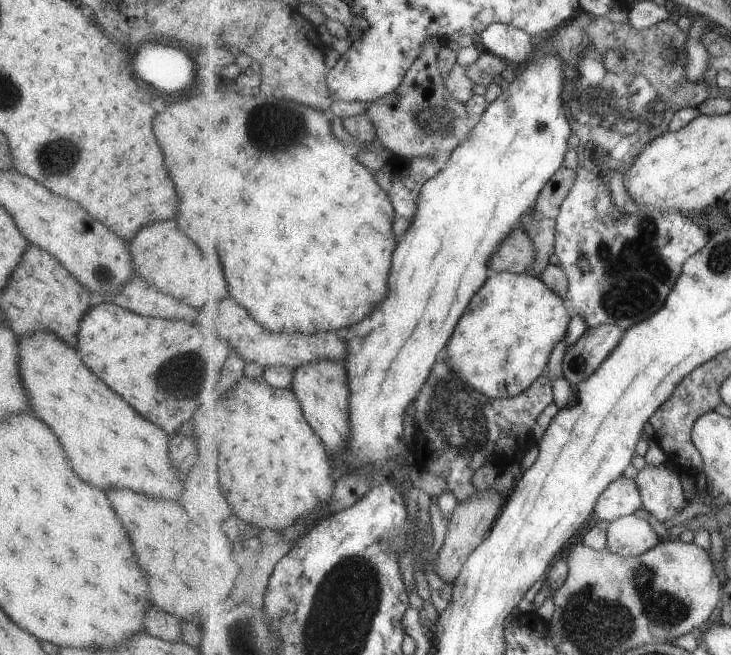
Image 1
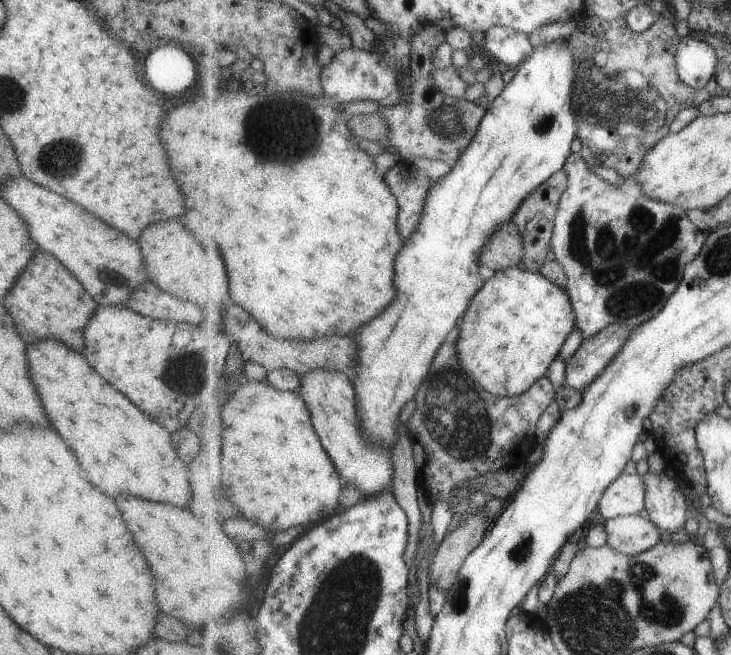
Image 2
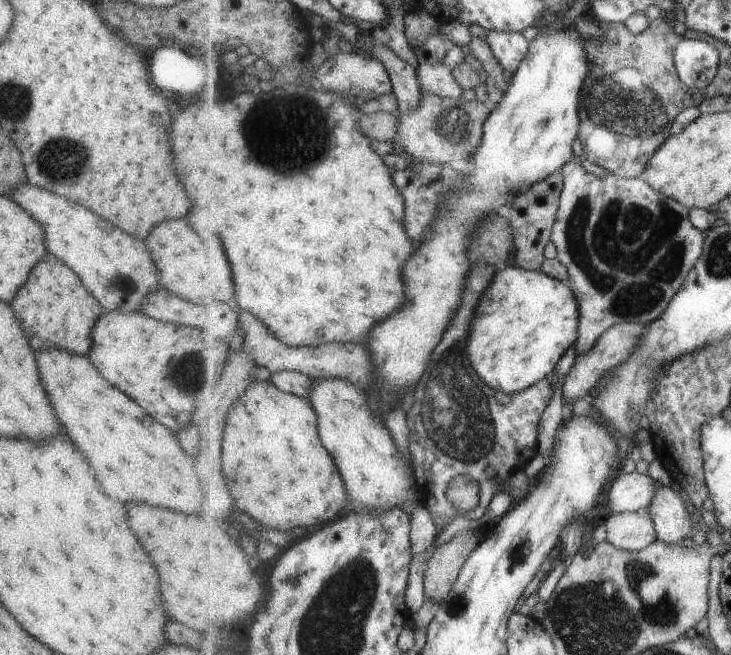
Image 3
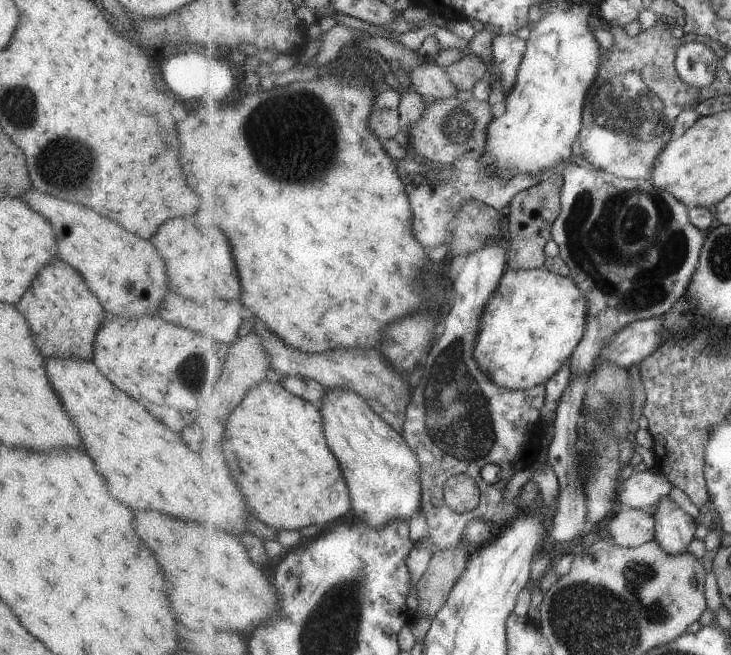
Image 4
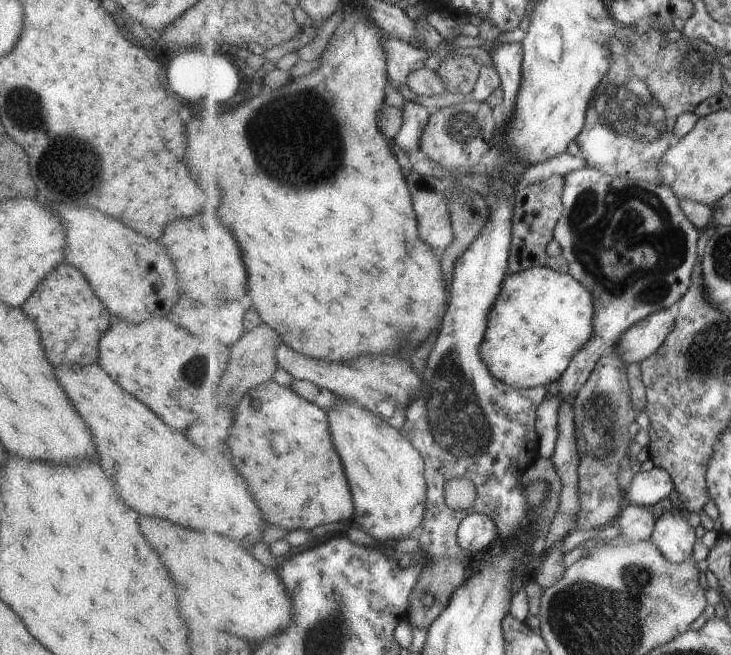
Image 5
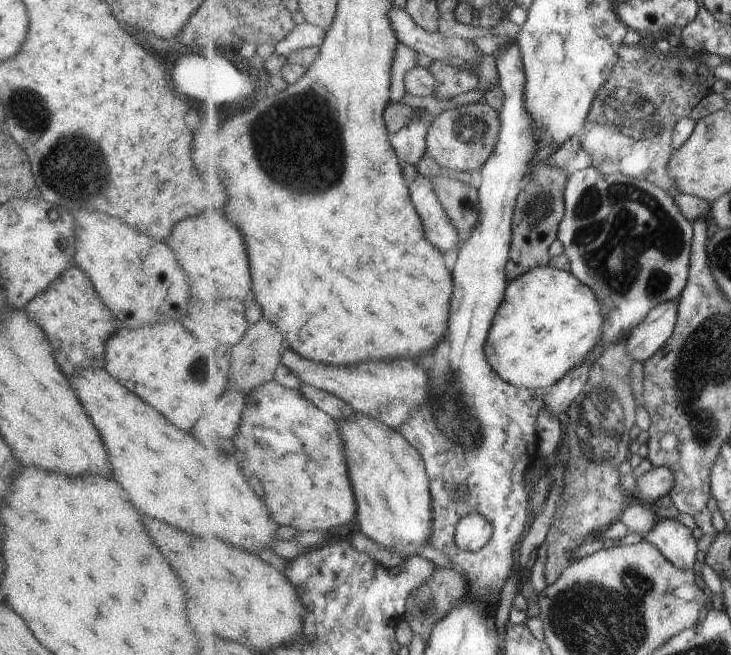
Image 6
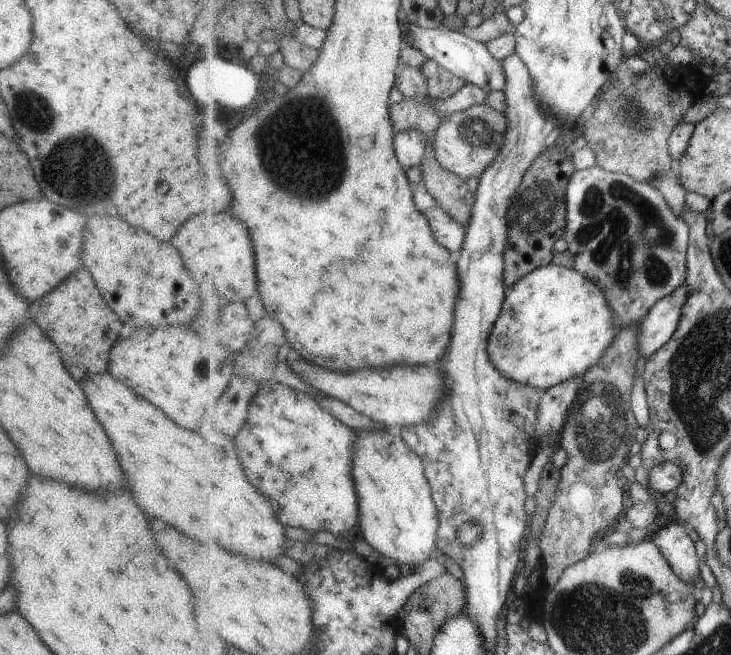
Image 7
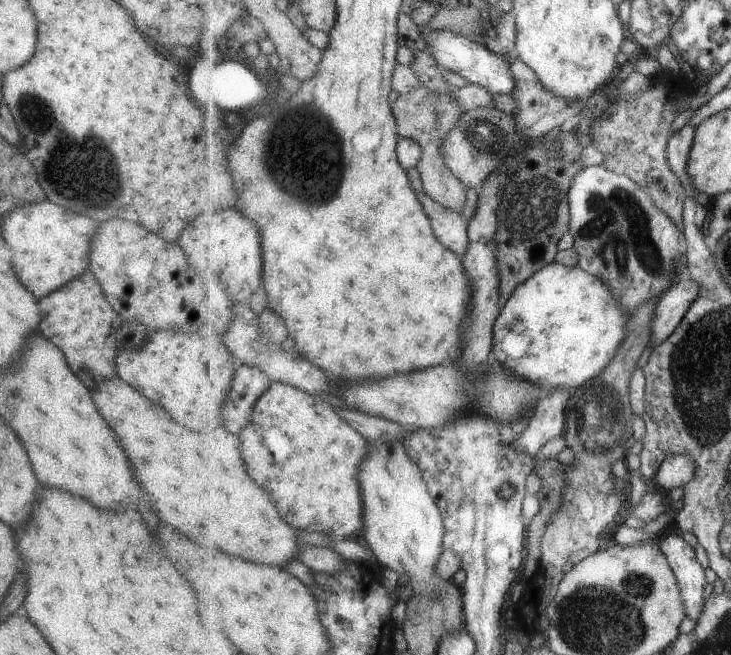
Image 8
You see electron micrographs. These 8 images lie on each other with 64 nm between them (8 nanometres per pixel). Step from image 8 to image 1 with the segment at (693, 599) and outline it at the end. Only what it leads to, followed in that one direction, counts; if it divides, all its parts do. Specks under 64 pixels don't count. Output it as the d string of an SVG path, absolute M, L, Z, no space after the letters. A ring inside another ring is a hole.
M646 465L635 478L643 496L644 509L658 522L673 520L688 504L679 476L669 466Z

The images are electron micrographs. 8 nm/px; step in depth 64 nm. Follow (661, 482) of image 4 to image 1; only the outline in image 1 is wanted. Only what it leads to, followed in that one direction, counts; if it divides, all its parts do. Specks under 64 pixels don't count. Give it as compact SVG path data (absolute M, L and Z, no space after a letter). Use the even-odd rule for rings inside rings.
M622 475L601 494L593 516L611 524L616 519L641 513L643 509L644 501L638 483L635 479Z

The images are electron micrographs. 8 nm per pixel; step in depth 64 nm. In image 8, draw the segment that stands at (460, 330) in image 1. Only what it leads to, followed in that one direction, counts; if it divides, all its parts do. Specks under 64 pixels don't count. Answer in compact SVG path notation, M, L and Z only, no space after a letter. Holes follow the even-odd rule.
M552 262L520 284L504 304L494 325L493 359L503 368L513 370L519 378L541 388L566 387L574 390L611 364L628 334L631 315L629 308L619 302L612 286L604 279L585 272L579 265L565 266Z

